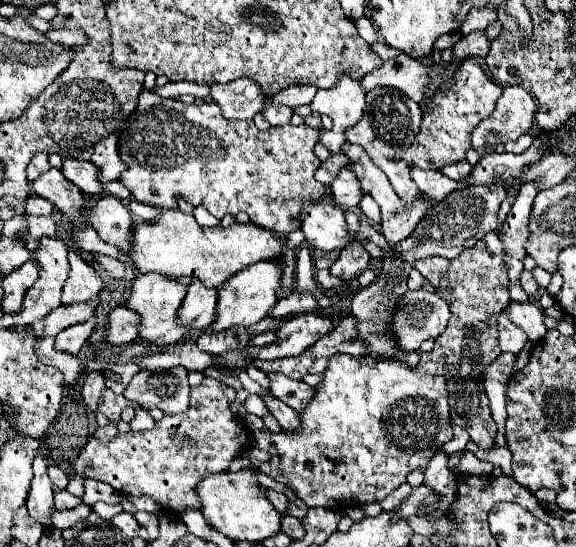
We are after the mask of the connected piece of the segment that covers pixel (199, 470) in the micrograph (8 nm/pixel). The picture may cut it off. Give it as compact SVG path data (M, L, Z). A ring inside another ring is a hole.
M205 377L199 387L191 389L191 405L181 415L165 415L155 423L151 431L143 433L119 433L109 441L101 441L97 437L89 437L87 445L75 459L75 473L83 479L91 477L103 483L109 483L115 491L123 495L147 495L153 497L163 509L171 511L173 515L183 515L187 509L201 509L201 501L197 495L197 483L209 473L227 471L231 461L249 447L249 429L235 419L229 409L229 403L223 393L223 383Z

